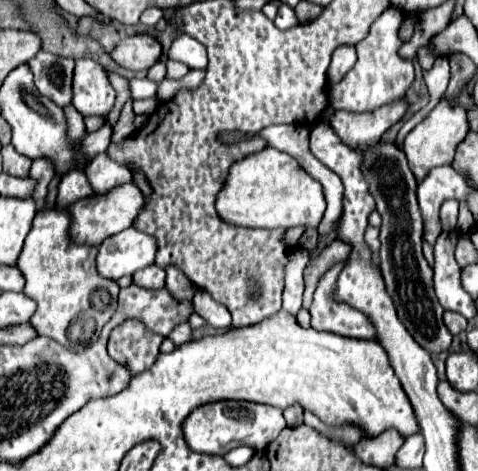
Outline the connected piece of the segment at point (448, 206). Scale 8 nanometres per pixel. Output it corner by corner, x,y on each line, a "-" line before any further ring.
446,200
440,208
442,230
454,230
456,218
458,218
458,200

